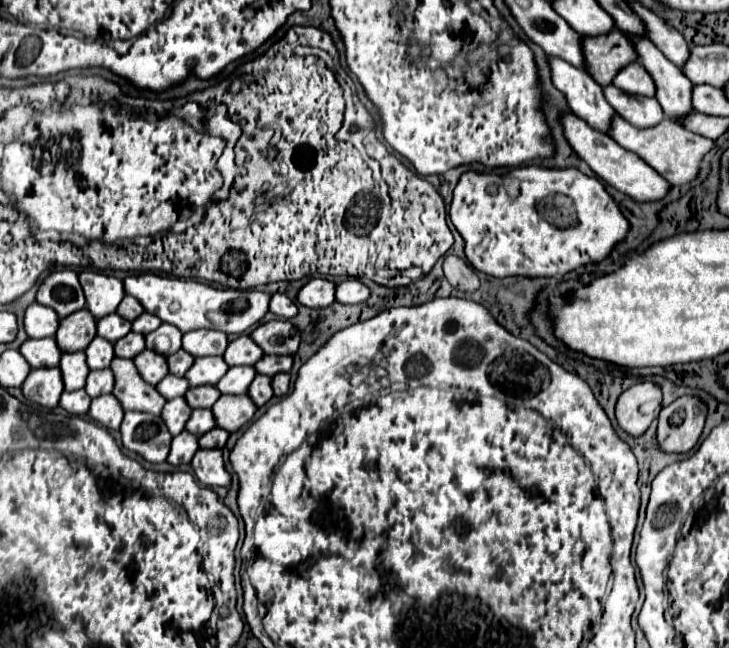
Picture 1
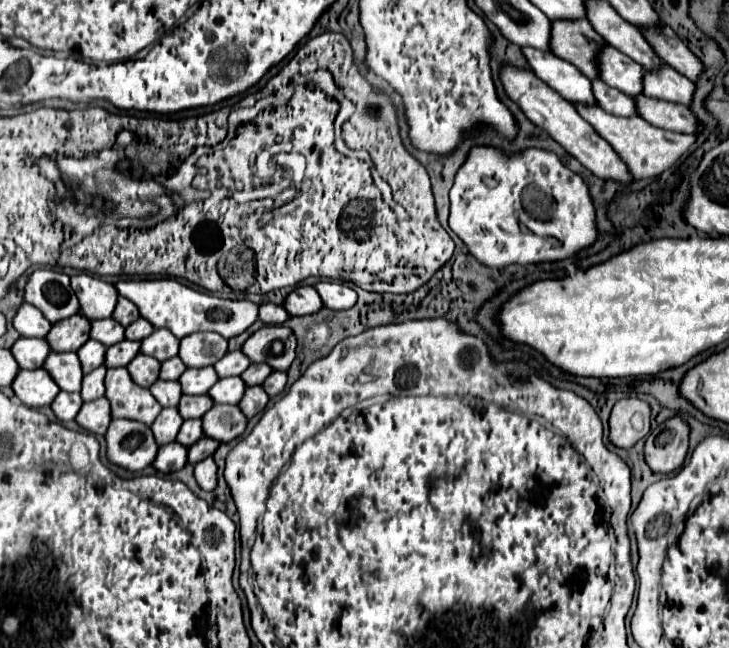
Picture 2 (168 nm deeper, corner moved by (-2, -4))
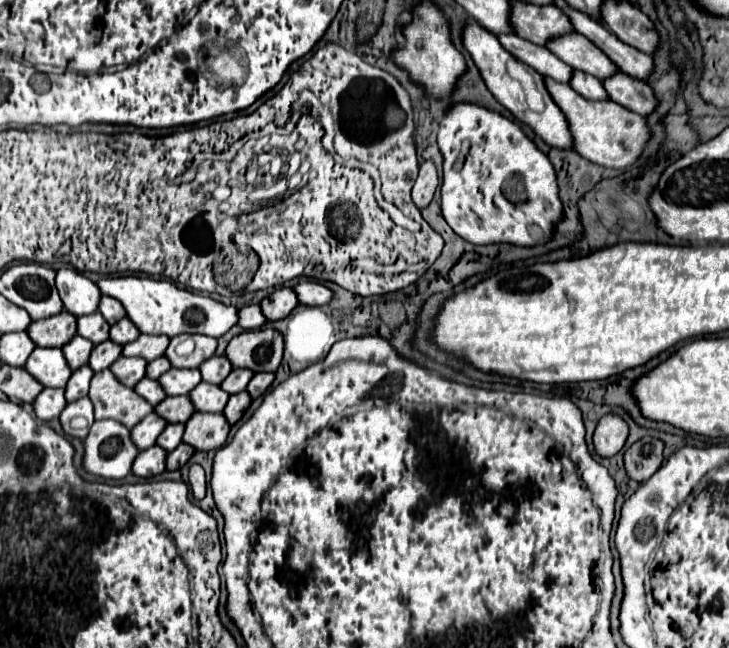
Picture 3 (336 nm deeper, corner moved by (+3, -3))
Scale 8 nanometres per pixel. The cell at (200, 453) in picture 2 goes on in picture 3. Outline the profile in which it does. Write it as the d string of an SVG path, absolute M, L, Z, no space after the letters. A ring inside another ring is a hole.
M182 442L174 452L168 454L166 468L168 468L168 470L178 470L178 468L182 468L182 466L192 458L194 452L196 452L196 448L192 448L192 446L188 446L188 444Z

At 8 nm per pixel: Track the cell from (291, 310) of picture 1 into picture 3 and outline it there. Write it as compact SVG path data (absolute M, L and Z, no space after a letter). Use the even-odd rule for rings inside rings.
M250 304L240 308L238 312L238 324L244 330L254 330L254 328L262 328L268 322L268 318L262 314L262 308L258 304Z

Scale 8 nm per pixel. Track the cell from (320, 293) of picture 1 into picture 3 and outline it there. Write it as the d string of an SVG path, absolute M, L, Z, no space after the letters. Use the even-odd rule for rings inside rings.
M278 288L270 296L262 300L262 310L268 320L282 320L290 316L290 312L298 306L298 296L292 288Z

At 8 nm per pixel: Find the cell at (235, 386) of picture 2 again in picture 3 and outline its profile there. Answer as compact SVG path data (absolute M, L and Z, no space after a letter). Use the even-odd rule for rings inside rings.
M200 382L190 392L190 400L194 402L194 408L198 412L222 412L226 408L228 398L230 398L228 392L224 392L216 384L208 384L208 382Z

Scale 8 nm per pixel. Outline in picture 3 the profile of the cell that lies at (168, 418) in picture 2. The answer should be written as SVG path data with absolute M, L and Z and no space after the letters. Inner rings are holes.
M156 412L148 414L142 422L138 422L138 426L132 428L132 436L134 436L138 450L146 450L146 448L154 446L158 436L164 432L166 424L168 422L164 418L160 418Z

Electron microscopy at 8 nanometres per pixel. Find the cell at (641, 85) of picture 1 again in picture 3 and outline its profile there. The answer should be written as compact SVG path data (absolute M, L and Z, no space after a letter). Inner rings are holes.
M566 34L566 38L560 38L558 42L552 42L548 46L552 54L556 54L562 62L572 66L574 70L586 72L596 76L598 80L610 78L610 74L618 74L620 68L586 36L582 34Z

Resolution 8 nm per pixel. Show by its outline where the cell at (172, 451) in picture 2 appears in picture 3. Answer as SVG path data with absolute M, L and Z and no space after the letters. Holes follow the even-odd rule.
M152 446L152 448L138 454L138 458L132 466L132 472L142 478L158 476L166 470L166 456L168 456L166 450L162 450L160 446Z

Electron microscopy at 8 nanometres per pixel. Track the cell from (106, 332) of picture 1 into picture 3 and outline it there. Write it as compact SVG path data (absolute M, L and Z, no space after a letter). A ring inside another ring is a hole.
M98 312L80 316L78 318L78 334L92 340L94 344L100 344L110 338L110 324Z

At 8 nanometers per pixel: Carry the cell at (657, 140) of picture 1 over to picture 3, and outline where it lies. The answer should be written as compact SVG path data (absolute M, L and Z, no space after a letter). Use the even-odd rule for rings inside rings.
M546 78L546 86L554 98L554 102L560 106L560 110L566 114L566 120L572 128L574 136L574 150L580 152L584 158L588 158L594 164L622 170L632 166L644 152L648 140L650 140L650 128L646 120L640 114L634 114L626 110L624 106L618 106L612 100L606 102L592 102L582 96L578 96L568 84L562 86L560 82L554 82Z

